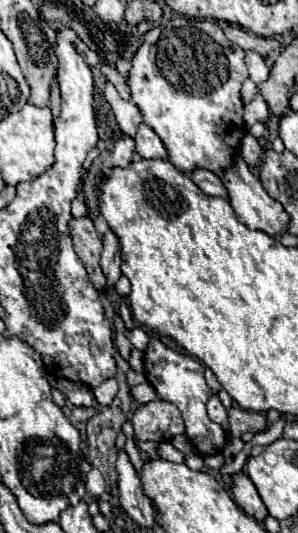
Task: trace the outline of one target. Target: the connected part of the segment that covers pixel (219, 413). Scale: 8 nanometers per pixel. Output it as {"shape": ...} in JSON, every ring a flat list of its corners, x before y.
{"shape":[[211,395,211,397,209,397,209,401,207,401,207,413,209,413,211,421,215,421,215,423,223,425,225,429,229,429,229,423,227,423,227,411,225,411,225,407,221,405,221,401,219,401,217,395]]}

